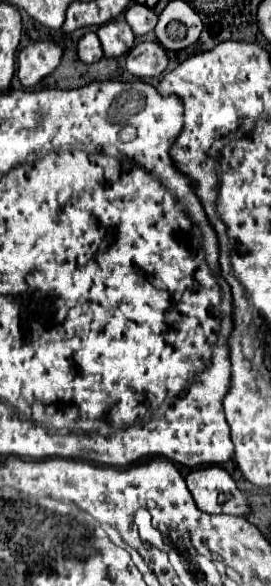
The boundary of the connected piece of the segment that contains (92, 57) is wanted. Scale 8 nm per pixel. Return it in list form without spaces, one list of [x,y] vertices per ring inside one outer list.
[[[86,33],[78,41],[78,57],[84,63],[96,63],[104,57],[104,51],[100,47],[100,39],[96,37],[96,33]]]

